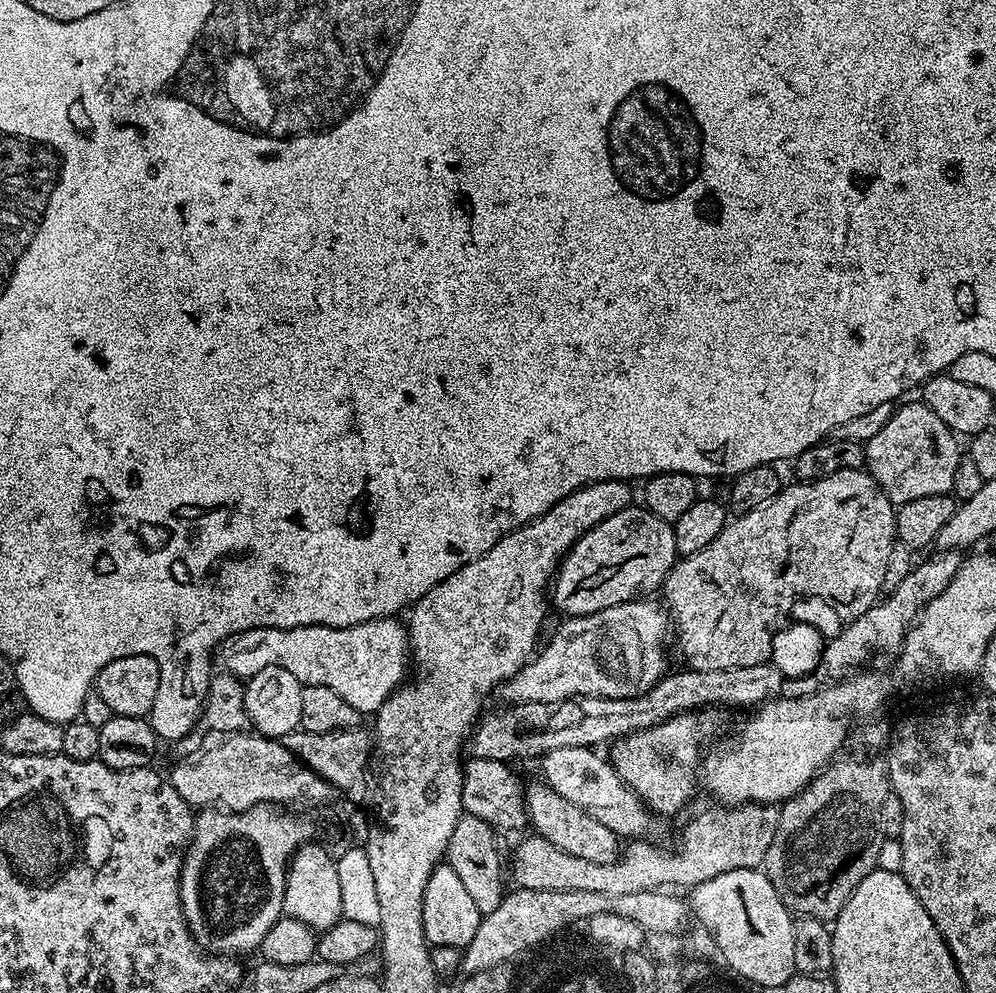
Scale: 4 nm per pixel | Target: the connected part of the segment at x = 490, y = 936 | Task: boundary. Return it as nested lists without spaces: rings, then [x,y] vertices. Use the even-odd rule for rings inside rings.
[[[517,887],[514,890],[505,895],[497,910],[481,919],[478,933],[468,943],[467,951],[474,952],[474,964],[471,967],[473,973],[489,969],[502,954],[520,951],[520,948],[531,945],[536,940],[563,933],[566,926],[578,920],[584,922],[591,916],[602,913],[614,913],[631,920],[634,916],[634,904],[636,914],[650,910],[650,890],[636,890],[630,894],[621,892],[619,895],[581,888],[542,891]],[[640,900],[644,902],[640,904]]]

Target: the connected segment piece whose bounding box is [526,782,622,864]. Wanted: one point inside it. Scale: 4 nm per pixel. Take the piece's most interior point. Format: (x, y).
(567, 827)

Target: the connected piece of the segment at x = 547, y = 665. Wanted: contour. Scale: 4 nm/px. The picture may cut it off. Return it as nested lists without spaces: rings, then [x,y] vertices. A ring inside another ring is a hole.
[[[637,598],[606,610],[598,610],[594,614],[561,619],[552,641],[541,652],[539,649],[511,680],[504,681],[498,688],[499,694],[513,705],[525,702],[549,704],[559,700],[574,700],[577,696],[634,698],[646,694],[669,671],[668,648],[664,643],[668,636],[670,640],[670,616],[661,605],[660,608],[652,598]]]

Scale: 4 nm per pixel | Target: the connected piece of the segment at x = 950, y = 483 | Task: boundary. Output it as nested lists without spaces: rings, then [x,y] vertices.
[[[923,402],[916,404],[901,403],[893,411],[892,417],[864,445],[864,462],[868,475],[876,480],[876,484],[886,494],[886,498],[894,506],[914,502],[914,498],[926,498],[932,494],[949,495],[956,486],[956,471],[962,459],[960,448],[956,445],[957,437],[944,425],[942,418],[934,414]]]

